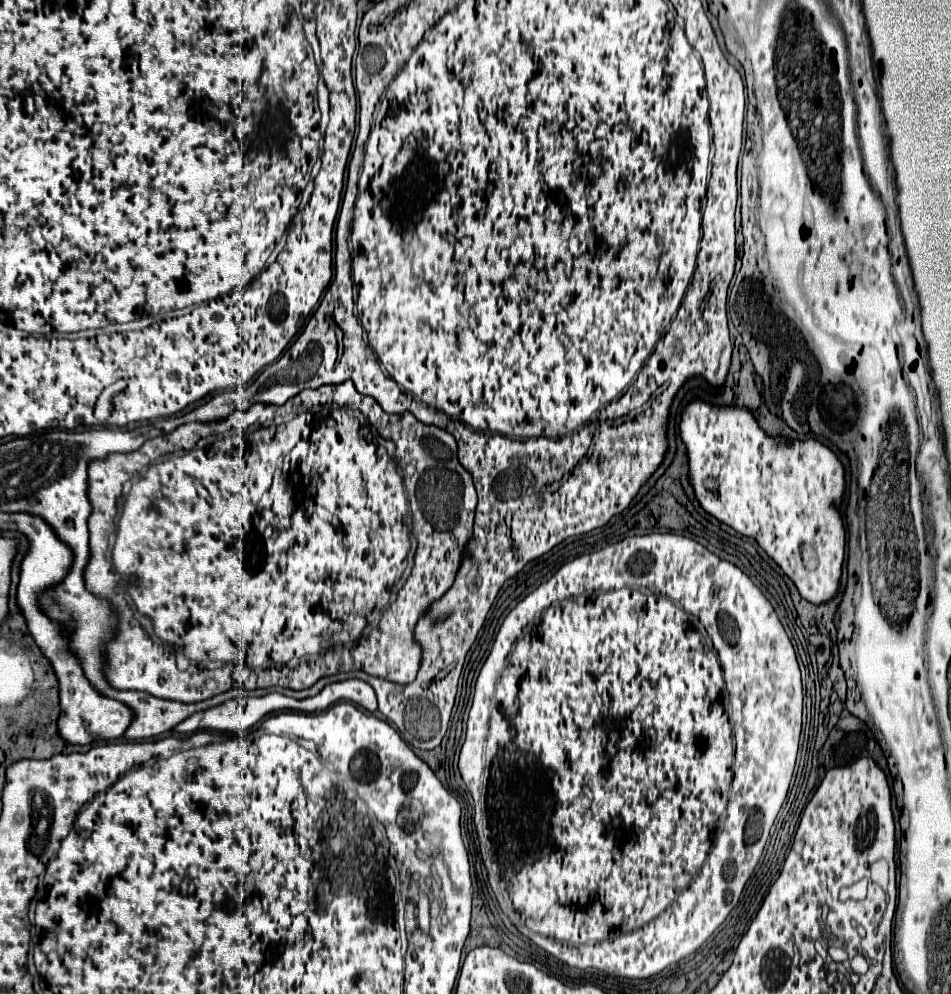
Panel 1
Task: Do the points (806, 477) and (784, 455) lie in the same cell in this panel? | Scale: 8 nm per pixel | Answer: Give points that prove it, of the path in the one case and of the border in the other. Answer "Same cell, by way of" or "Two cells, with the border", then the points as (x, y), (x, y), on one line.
Same cell, by way of (793, 457)

